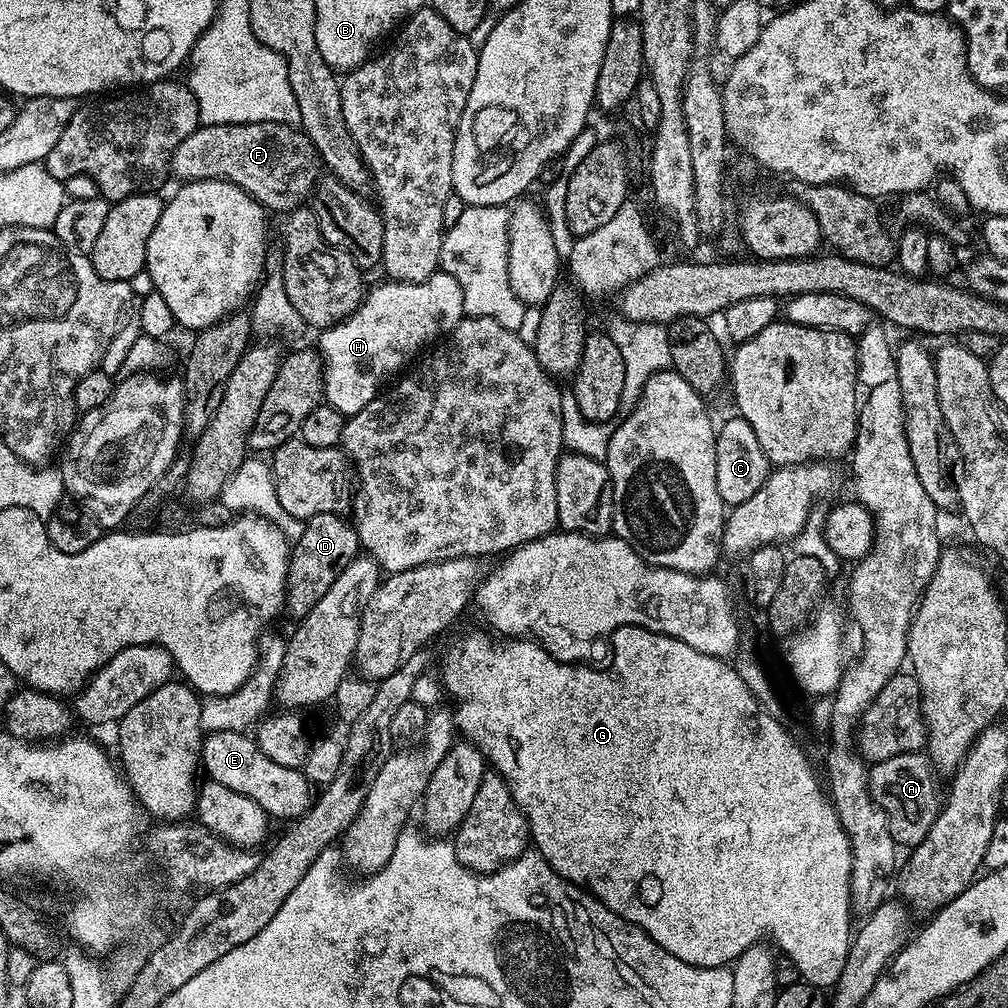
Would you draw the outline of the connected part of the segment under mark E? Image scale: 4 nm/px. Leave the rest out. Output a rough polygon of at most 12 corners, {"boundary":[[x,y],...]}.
{"boundary":[[209,732],[207,779],[291,822],[314,803],[303,771],[270,762],[251,735]]}

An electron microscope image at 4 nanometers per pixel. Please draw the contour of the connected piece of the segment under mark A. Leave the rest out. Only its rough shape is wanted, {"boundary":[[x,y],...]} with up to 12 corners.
{"boundary":[[922,752],[871,765],[868,788],[899,847],[940,813],[935,763]]}

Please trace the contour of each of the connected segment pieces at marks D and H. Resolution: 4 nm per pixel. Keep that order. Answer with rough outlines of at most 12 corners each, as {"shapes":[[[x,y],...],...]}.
{"shapes":[[[314,514],[290,548],[286,608],[306,615],[361,555],[355,523]],[[437,270],[369,287],[319,333],[323,399],[358,414],[465,319]]]}

